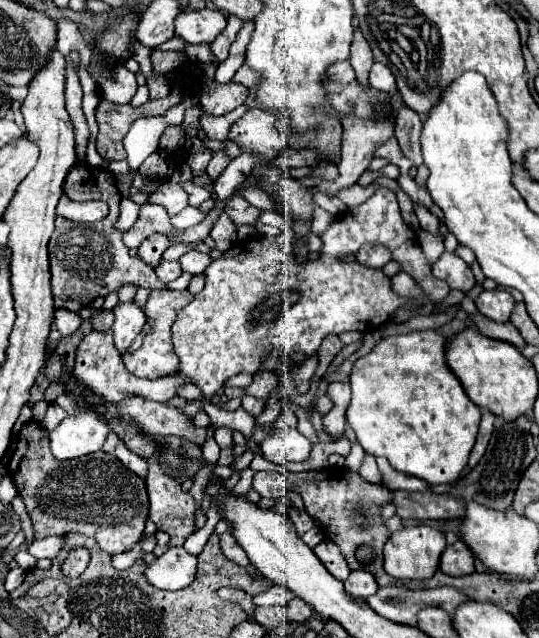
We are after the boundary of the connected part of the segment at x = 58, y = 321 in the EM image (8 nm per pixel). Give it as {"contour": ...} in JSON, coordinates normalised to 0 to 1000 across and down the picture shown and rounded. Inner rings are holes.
{"contour":[[[124,486],[102,489],[102,511],[117,527],[139,520],[147,514],[147,508],[150,508],[150,498],[143,489],[124,489]]]}

